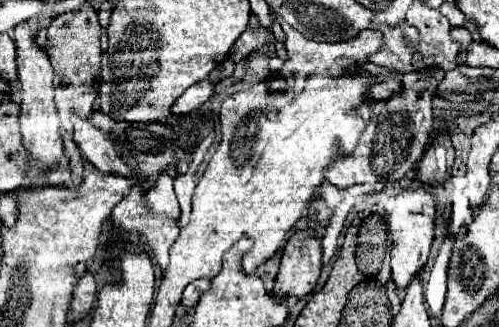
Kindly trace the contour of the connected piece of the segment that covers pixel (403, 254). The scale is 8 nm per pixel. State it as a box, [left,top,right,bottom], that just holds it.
[388,188,436,294]

